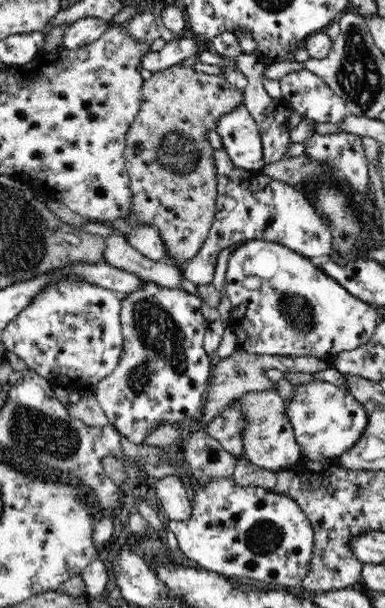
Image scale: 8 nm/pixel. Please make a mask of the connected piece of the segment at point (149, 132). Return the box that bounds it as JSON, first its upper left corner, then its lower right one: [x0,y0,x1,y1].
[108,65,245,269]

